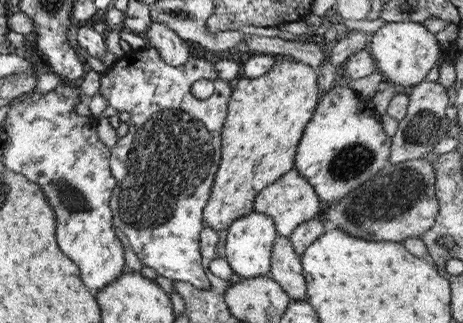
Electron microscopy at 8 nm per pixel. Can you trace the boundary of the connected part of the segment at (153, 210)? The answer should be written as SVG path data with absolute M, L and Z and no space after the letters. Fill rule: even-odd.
M153 47L149 49L140 48L124 52L122 56L106 67L106 70L101 74L98 90L98 94L101 95L101 98L103 98L105 102L107 102L108 106L115 108L115 110L119 112L127 112L127 114L130 114L127 123L127 133L123 137L117 139L113 147L110 148L109 168L111 176L115 179L115 186L113 187L113 191L111 191L111 199L109 199L112 225L115 226L123 236L125 236L129 248L133 250L133 254L135 254L140 260L140 264L145 264L147 268L155 270L158 277L163 276L163 278L168 278L169 280L187 282L187 284L191 284L191 286L197 288L197 290L207 290L210 288L208 278L206 277L206 271L201 262L199 240L201 238L201 233L205 228L202 218L203 207L205 206L205 203L207 203L207 199L209 199L213 177L219 166L221 127L223 127L223 119L225 119L225 115L227 115L227 106L231 92L232 88L229 81L219 80L213 63L204 60L203 58L190 56L187 58L185 64L179 64L178 67L171 66L163 62L162 58L157 54ZM199 78L207 78L213 83L213 94L211 94L209 98L205 98L205 100L197 100L197 98L193 98L190 94L189 87L195 82L195 80L199 80Z

